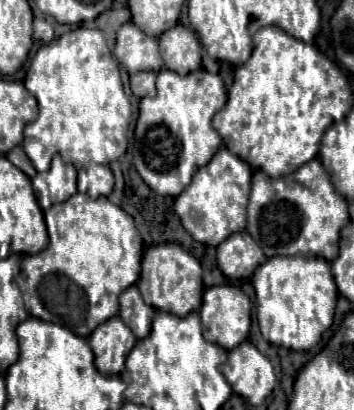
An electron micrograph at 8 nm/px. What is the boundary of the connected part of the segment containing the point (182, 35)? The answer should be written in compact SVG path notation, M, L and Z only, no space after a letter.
M176 25L164 31L158 37L158 43L160 43L160 55L164 59L164 65L170 71L176 71L178 75L188 75L190 71L202 67L200 63L202 47L198 37L190 29Z

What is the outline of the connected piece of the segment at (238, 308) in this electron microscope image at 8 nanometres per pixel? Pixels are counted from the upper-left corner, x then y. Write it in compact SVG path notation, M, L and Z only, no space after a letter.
M216 285L216 287L206 289L204 299L202 299L202 307L200 307L204 337L228 351L234 349L242 341L246 341L246 337L248 337L250 309L252 309L252 303L250 303L248 295L236 285Z

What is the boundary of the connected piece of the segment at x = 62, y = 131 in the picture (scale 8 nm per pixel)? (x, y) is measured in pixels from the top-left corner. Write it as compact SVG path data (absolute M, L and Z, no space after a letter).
M86 27L68 31L42 45L26 71L24 85L38 101L38 117L26 125L22 147L36 172L44 171L36 173L32 185L40 207L47 210L56 204L52 203L46 183L46 173L56 153L60 153L58 157L62 157L64 163L72 163L76 169L90 163L108 165L126 153L130 99L122 89L120 67L106 45L104 33Z

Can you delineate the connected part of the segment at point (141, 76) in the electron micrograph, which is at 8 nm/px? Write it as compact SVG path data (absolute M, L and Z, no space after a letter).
M140 71L130 75L130 87L136 97L154 97L156 95L156 73L154 71Z

